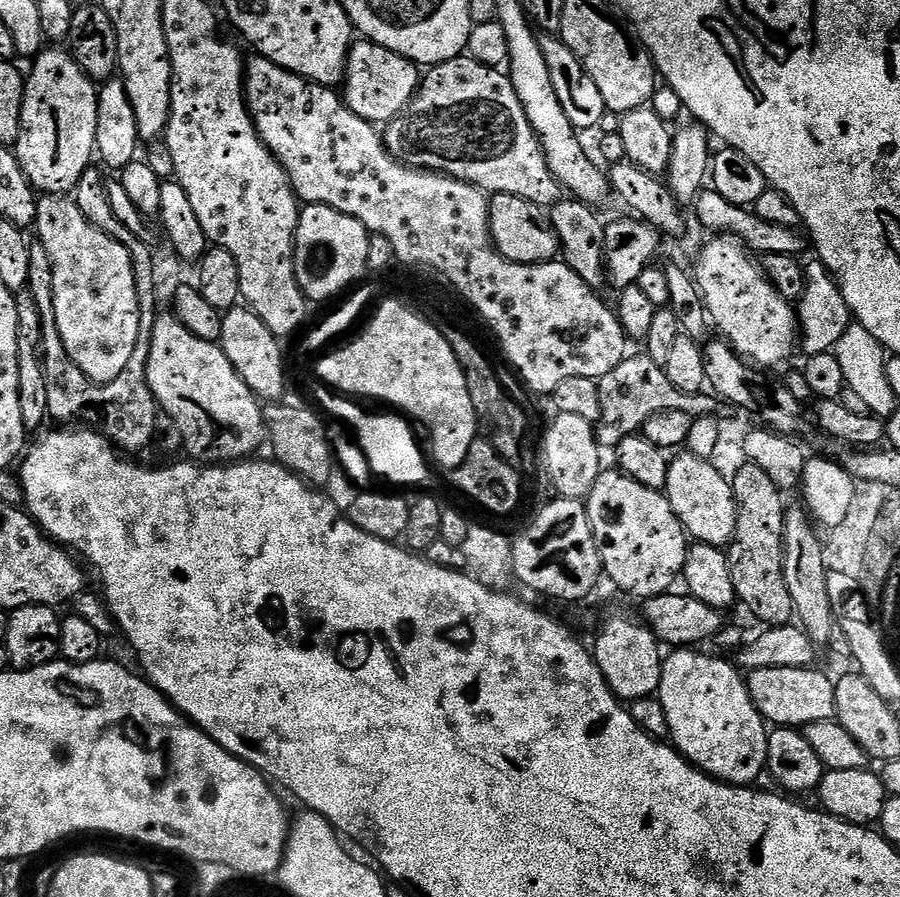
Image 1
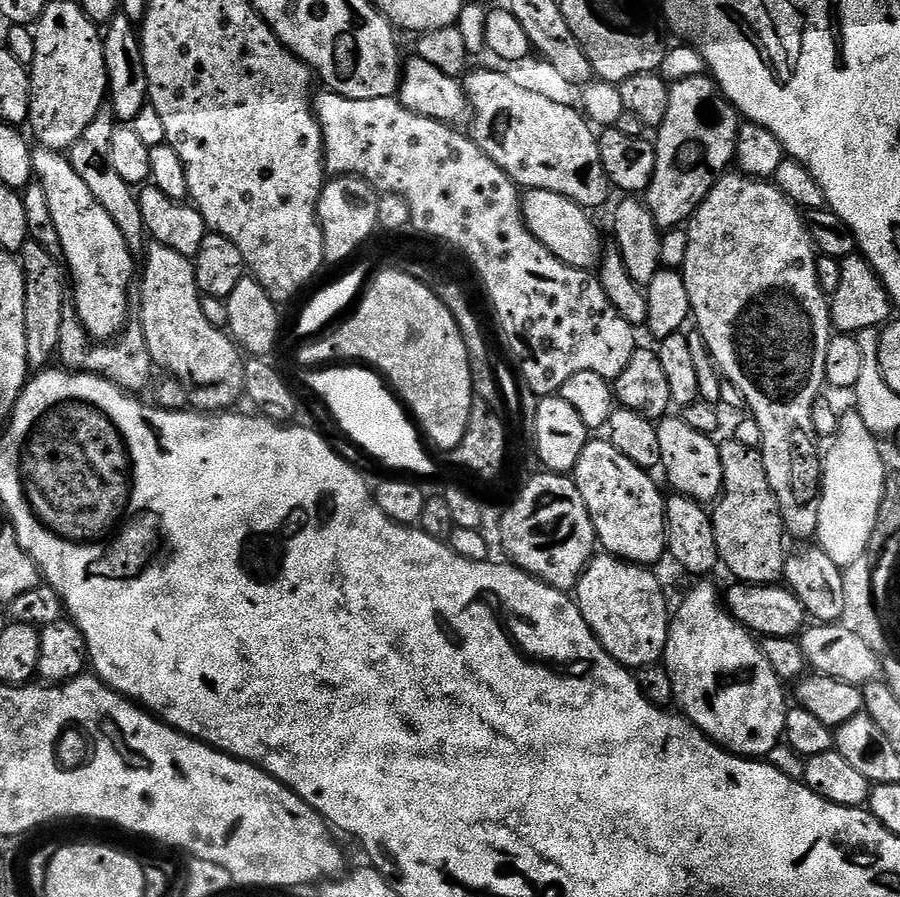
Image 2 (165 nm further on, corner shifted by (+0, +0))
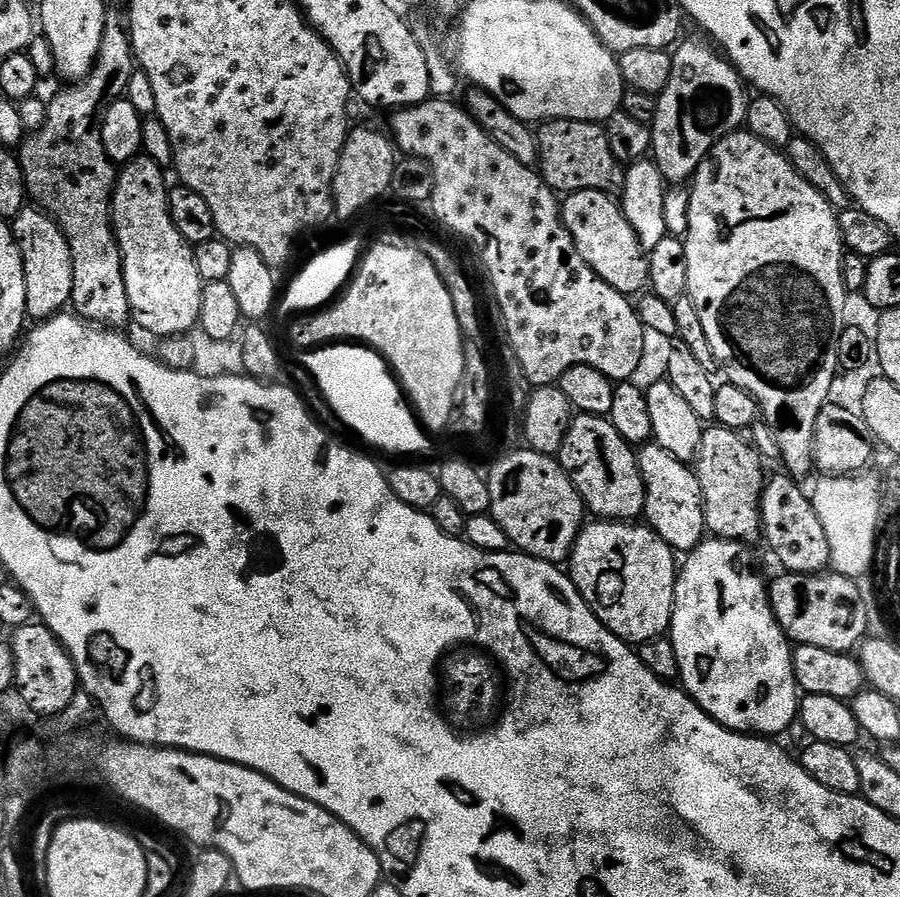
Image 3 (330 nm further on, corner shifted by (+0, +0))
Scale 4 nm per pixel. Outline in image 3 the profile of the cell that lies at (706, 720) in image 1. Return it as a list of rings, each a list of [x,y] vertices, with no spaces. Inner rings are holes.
[[[719,538],[705,539],[704,543],[697,546],[694,551],[687,553],[688,560],[679,565],[676,577],[676,597],[674,598],[674,610],[672,611],[672,626],[670,629],[670,639],[674,646],[674,654],[678,654],[678,670],[680,671],[679,683],[685,692],[691,696],[710,718],[714,718],[724,728],[729,728],[732,732],[743,732],[745,734],[755,734],[765,738],[779,737],[779,732],[787,730],[791,724],[795,725],[798,720],[798,709],[800,706],[801,693],[796,686],[794,678],[794,666],[792,665],[793,645],[787,636],[784,635],[780,624],[776,620],[776,615],[772,609],[772,600],[768,597],[769,585],[764,584],[764,580],[748,565],[748,552],[743,543],[738,540],[721,540]]]

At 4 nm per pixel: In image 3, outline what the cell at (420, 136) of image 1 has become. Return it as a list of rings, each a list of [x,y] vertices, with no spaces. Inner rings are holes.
[[[553,120],[538,136],[538,171],[560,194],[578,190],[598,190],[616,194],[624,186],[625,165],[614,158],[607,131],[590,120]]]

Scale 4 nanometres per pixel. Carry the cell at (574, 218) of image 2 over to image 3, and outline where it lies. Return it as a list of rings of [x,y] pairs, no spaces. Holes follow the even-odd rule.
[[[598,190],[567,193],[560,205],[560,217],[564,219],[582,262],[586,262],[586,266],[590,266],[602,282],[629,298],[649,287],[648,256],[634,234],[634,226],[626,222],[626,214],[620,209],[619,199],[615,195]]]

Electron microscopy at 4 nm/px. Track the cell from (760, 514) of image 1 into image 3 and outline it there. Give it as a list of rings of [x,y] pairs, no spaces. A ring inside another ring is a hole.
[[[719,426],[705,427],[704,437],[700,442],[700,448],[696,451],[694,471],[698,482],[702,486],[702,498],[704,499],[704,517],[706,529],[713,537],[721,540],[738,540],[749,542],[762,532],[760,519],[760,498],[764,493],[766,475],[764,476],[765,461],[755,447],[741,443],[734,428],[721,428]]]

